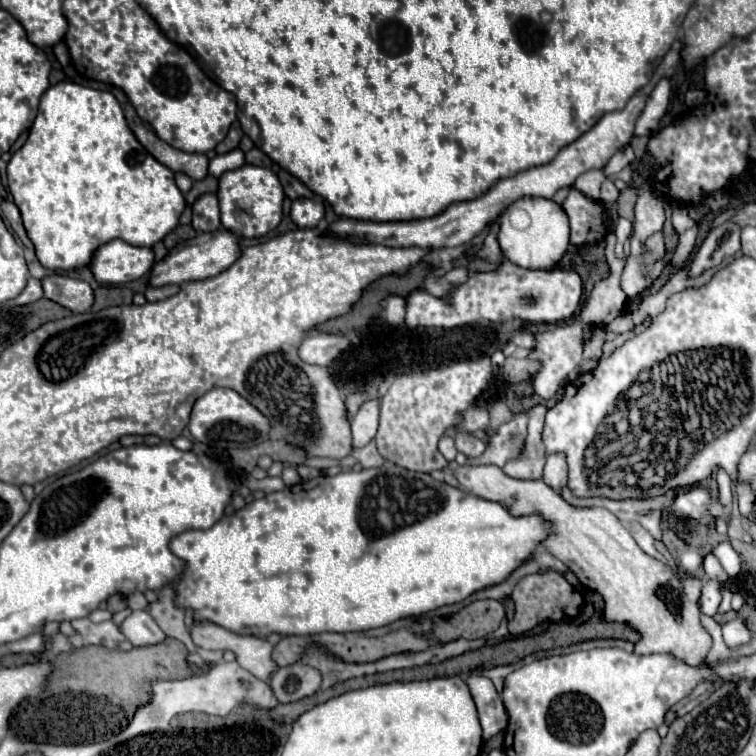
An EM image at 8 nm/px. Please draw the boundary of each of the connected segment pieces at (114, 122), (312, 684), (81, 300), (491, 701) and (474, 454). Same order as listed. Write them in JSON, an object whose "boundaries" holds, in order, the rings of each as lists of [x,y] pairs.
{"boundaries":[[[[57,83],[57,85],[49,87],[43,93],[41,103],[39,103],[39,113],[37,113],[37,117],[33,121],[29,137],[23,143],[23,147],[13,153],[13,157],[11,157],[9,165],[7,165],[7,179],[9,179],[9,191],[13,195],[13,201],[21,211],[27,237],[31,239],[31,243],[35,247],[35,255],[37,255],[39,263],[45,269],[51,269],[51,271],[73,271],[73,269],[89,267],[91,261],[93,261],[95,251],[101,245],[105,245],[105,243],[109,243],[113,239],[123,239],[123,241],[127,241],[131,245],[139,245],[139,247],[151,247],[157,241],[161,241],[177,225],[177,221],[179,221],[179,217],[181,217],[181,213],[185,209],[185,197],[175,185],[173,171],[167,169],[163,163],[159,163],[155,157],[151,157],[151,153],[147,153],[147,149],[135,139],[135,135],[127,127],[127,121],[123,117],[121,105],[115,99],[115,95],[109,93],[109,91],[97,91],[97,89],[75,85],[75,83]]],[[[297,663],[279,669],[273,675],[269,687],[279,703],[291,703],[313,695],[319,689],[319,683],[321,677],[313,667]]],[[[61,275],[45,277],[43,289],[45,289],[47,299],[67,307],[73,313],[89,311],[95,301],[91,285],[79,279],[71,279],[71,277],[61,277]]],[[[469,675],[467,687],[469,687],[475,707],[477,707],[477,717],[481,723],[483,739],[491,739],[499,731],[505,731],[507,711],[501,701],[501,713],[499,713],[499,695],[497,695],[493,683],[483,675]]],[[[457,431],[455,447],[457,447],[457,451],[465,453],[467,459],[477,459],[477,457],[481,457],[485,453],[485,443],[479,441],[479,439],[475,439],[475,437],[469,437],[463,431]]]]}

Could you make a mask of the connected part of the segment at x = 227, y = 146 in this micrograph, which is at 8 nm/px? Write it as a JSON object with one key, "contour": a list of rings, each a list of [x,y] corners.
{"contour":[[[235,121],[233,125],[231,125],[231,129],[229,129],[229,133],[227,133],[227,137],[215,147],[215,153],[227,153],[227,151],[233,151],[233,149],[237,149],[237,145],[239,145],[239,141],[241,141],[241,137],[243,137],[243,131],[241,131],[241,127],[239,127],[239,123]]]}

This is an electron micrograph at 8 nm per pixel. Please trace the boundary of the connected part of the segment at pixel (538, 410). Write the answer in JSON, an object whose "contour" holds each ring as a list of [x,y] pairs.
{"contour":[[[537,403],[529,411],[529,435],[527,435],[525,451],[515,461],[509,461],[503,467],[503,473],[507,473],[509,477],[519,477],[527,481],[541,479],[543,465],[545,465],[545,447],[541,443],[541,429],[543,429],[545,413],[547,413],[547,407],[541,403]]]}

